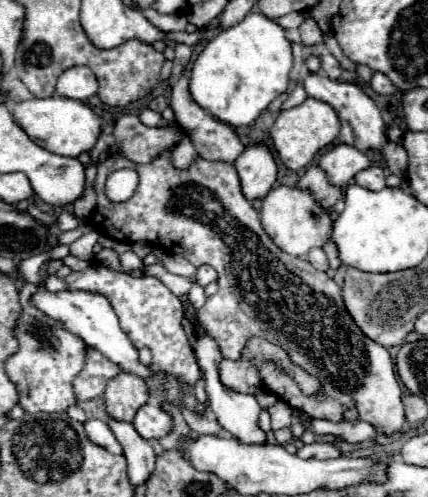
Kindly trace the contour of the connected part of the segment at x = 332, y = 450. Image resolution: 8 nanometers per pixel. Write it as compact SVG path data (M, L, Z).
M314 442L310 446L302 446L296 454L300 458L320 458L320 460L326 460L326 458L338 458L338 456L342 456L342 450L336 444Z

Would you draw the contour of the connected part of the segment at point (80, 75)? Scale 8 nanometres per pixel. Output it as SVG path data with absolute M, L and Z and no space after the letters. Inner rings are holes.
M88 66L68 68L56 84L56 92L64 98L74 98L86 102L90 96L98 92L98 80Z

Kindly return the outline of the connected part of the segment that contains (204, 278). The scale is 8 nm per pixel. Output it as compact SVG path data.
M200 266L198 270L196 270L196 282L202 286L202 288L206 288L210 282L214 282L218 278L218 274L216 274L216 270L212 268L212 266Z

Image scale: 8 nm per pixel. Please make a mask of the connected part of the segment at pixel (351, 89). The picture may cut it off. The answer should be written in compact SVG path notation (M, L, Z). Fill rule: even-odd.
M308 72L304 82L302 82L306 94L310 98L316 98L316 100L322 100L326 104L330 104L338 116L340 116L340 122L342 122L342 130L340 130L340 142L344 144L352 144L354 148L358 150L376 150L384 156L386 164L388 164L388 170L396 176L406 176L406 170L408 170L408 152L402 144L396 144L388 138L386 134L386 124L380 116L380 110L378 106L356 86L356 84L350 84L350 82L338 82L338 80L330 80L328 76L322 76L320 72Z

